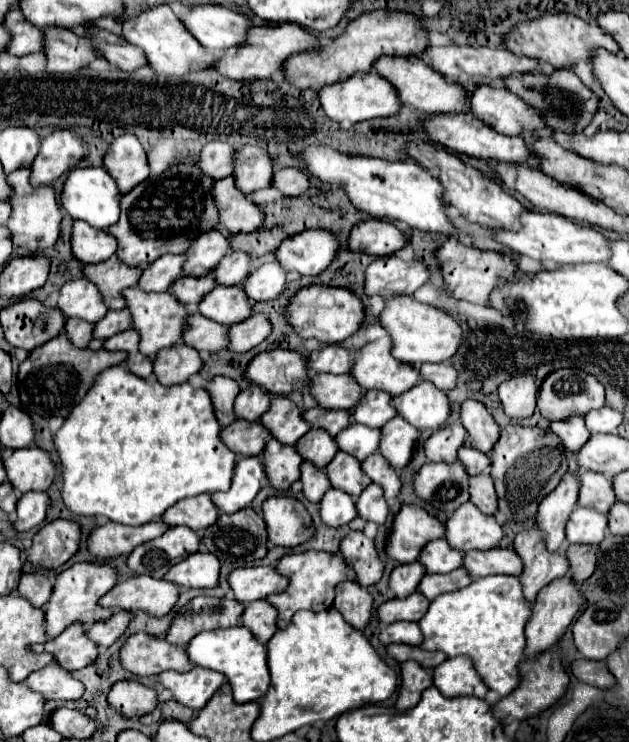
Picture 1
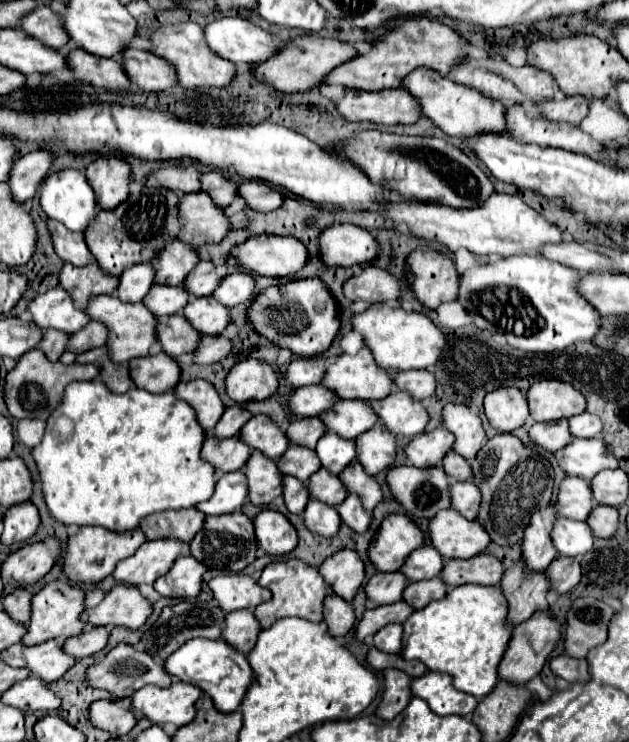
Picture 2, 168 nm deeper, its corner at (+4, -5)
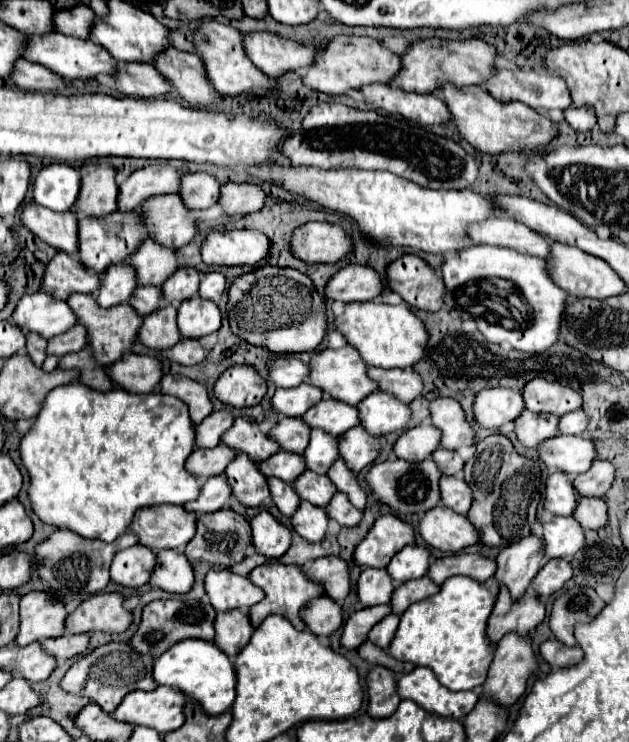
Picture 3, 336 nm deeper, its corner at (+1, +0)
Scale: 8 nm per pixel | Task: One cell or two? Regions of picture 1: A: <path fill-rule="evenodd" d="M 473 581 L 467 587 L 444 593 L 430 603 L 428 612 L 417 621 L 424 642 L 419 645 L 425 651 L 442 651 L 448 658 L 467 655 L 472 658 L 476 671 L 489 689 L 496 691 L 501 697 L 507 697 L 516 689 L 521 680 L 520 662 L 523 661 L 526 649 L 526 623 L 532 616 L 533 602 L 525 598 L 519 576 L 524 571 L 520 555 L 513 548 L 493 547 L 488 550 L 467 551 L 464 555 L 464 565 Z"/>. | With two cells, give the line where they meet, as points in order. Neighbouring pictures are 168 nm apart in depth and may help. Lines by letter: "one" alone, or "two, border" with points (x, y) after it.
A: two, border (518, 577), (500, 573), (482, 576), (473, 580)

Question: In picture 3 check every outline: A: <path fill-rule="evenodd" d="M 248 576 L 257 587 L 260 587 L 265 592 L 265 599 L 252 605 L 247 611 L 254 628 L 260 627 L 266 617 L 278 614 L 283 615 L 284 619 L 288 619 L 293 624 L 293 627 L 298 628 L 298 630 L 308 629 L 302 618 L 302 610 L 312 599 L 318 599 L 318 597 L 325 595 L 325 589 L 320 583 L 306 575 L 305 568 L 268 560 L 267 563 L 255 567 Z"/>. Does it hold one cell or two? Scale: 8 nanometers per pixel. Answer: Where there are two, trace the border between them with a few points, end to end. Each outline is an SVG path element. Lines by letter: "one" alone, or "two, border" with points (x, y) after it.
A: one

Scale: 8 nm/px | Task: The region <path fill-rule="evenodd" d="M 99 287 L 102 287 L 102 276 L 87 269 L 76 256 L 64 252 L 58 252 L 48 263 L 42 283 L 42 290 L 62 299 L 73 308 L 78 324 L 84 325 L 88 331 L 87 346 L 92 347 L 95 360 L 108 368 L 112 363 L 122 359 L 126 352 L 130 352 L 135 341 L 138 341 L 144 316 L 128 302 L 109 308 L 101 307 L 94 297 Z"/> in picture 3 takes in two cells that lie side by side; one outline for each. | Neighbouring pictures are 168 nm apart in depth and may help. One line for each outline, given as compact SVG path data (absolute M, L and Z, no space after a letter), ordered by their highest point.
M58 252L47 265L42 290L67 301L74 293L96 294L102 287L102 276L87 269L81 260L68 253Z
M74 293L66 303L73 308L78 324L84 325L87 329L87 346L92 347L95 360L98 360L98 363L104 367L108 368L112 363L122 359L126 352L130 352L135 341L138 341L139 329L143 325L144 316L140 315L128 302L103 308L96 302L94 294Z

